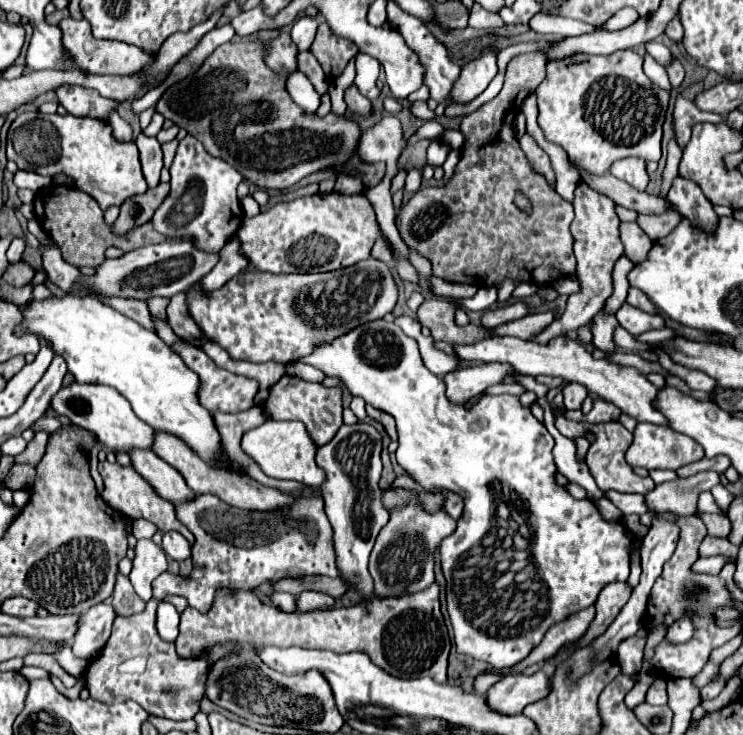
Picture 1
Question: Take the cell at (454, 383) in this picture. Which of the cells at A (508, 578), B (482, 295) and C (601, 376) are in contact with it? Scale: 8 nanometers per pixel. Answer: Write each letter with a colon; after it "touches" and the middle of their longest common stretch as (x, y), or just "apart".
A: touches (446, 394)
B: apart
C: touches (493, 362)

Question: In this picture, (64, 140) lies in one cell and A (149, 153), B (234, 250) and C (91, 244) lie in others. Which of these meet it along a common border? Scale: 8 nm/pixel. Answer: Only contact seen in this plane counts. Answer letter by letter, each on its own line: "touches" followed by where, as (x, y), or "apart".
A: touches (140, 163)
B: apart
C: touches (90, 195)

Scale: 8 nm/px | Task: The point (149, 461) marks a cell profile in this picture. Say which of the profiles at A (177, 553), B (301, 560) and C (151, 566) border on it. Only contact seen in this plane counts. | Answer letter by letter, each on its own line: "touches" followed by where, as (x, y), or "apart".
A: apart
B: touches (185, 500)
C: apart

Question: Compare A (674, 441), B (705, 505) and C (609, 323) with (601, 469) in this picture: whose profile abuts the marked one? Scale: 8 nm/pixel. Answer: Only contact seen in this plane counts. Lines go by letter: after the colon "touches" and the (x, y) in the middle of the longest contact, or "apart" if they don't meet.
A: touches (625, 453)
B: apart
C: apart

